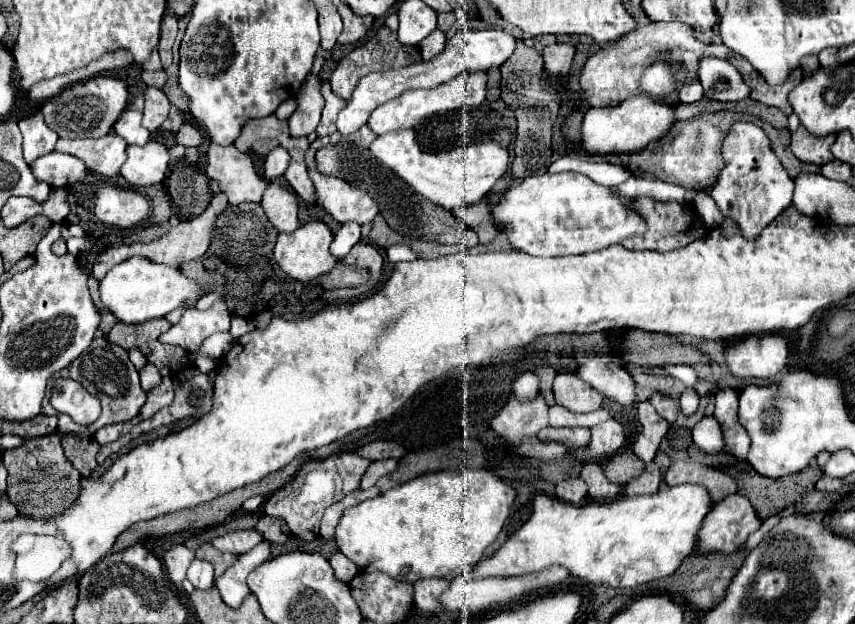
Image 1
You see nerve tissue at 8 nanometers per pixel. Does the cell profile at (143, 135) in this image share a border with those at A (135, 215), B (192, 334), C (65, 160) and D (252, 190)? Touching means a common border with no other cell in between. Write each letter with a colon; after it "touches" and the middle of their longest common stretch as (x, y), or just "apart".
A: apart
B: apart
C: apart
D: apart

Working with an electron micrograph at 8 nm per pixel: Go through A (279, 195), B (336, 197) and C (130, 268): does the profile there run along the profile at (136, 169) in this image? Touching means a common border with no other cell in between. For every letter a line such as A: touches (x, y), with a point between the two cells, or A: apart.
A: apart
B: apart
C: apart

